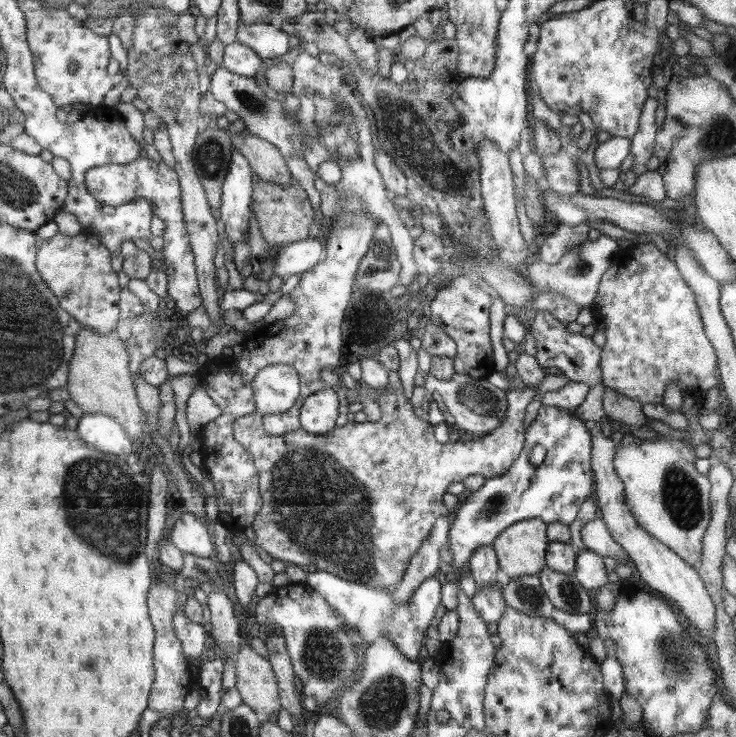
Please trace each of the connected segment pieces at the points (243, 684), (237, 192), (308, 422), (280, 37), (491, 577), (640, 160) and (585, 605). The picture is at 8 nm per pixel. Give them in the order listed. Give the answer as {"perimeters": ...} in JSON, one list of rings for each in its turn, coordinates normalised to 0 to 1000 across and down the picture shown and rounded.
{"perimeters":[[[[330,871],[322,886],[321,934],[332,955],[336,955],[356,976],[380,963],[378,927],[368,898],[348,887],[336,871]]],[[[318,202],[315,221],[302,252],[299,299],[304,301],[307,320],[315,328],[333,328],[340,307],[344,246],[342,228],[334,214]]],[[[440,526],[418,537],[408,556],[406,570],[416,586],[442,590],[454,585],[459,567],[457,526]]],[[[326,27],[321,56],[346,66],[359,81],[383,76],[391,71],[391,47],[375,33],[332,34]]],[[[670,738],[647,744],[635,765],[635,777],[644,784],[648,801],[671,796],[675,790],[674,776],[679,769]]],[[[880,132],[879,138],[875,140],[872,161],[868,164],[868,176],[857,189],[856,209],[861,212],[857,229],[865,240],[880,233],[880,214],[889,212],[889,187],[894,183],[891,163],[889,163],[893,145],[891,133]]],[[[745,768],[739,769],[734,787],[738,787],[739,805],[749,820],[770,833],[796,834],[807,822],[806,806],[787,792],[779,779],[764,777]]]]}

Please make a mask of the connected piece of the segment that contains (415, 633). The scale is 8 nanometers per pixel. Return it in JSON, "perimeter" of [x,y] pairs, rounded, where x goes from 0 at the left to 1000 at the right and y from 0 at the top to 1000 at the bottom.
{"perimeter":[[[435,772],[418,777],[413,792],[435,805],[446,821],[467,836],[473,849],[484,856],[490,871],[500,871],[497,875],[503,875],[518,864],[524,866],[538,879],[543,879],[542,882],[554,896],[565,896],[571,890],[571,882],[577,877],[579,855],[592,836],[598,811],[602,811],[598,809],[601,792],[595,784],[590,784],[590,780],[576,787],[576,791],[560,805],[558,814],[550,820],[537,817],[537,811],[531,809],[533,801],[529,802],[526,798],[510,801],[501,798],[497,791],[465,786],[454,777]]]}

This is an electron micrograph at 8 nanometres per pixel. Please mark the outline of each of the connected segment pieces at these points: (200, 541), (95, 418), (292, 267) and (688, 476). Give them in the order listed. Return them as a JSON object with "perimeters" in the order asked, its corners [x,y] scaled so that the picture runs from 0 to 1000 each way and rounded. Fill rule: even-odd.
{"perimeters":[[[[251,693],[239,708],[227,731],[234,734],[247,750],[272,757],[287,757],[292,749],[291,729],[285,715],[277,712],[274,703]]],[[[115,562],[102,583],[117,602],[139,613],[167,620],[179,613],[181,597],[177,589],[160,571],[144,562]]],[[[420,322],[386,334],[372,353],[371,372],[387,379],[398,372],[409,373],[424,366],[440,353],[436,330],[440,330],[440,326]]],[[[936,581],[929,582],[929,589],[929,594],[905,590],[886,600],[864,597],[853,605],[844,602],[842,611],[837,612],[836,635],[842,651],[848,654],[859,700],[891,729],[891,733],[899,734],[936,767],[948,771],[954,752],[954,730],[966,708],[966,653],[962,646],[951,643],[943,631],[947,621],[943,604],[938,598],[940,590]]]]}

